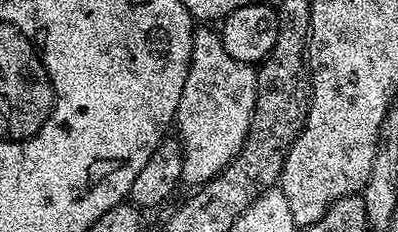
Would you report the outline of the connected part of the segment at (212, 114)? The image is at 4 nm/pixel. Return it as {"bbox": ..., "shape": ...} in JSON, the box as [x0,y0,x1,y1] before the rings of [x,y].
{"bbox":[176,26,258,185],"shape":[[[195,26],[188,81],[184,81],[176,116],[176,135],[182,145],[183,184],[201,185],[215,179],[235,159],[250,132],[256,105],[258,76],[255,68],[236,61],[236,57],[224,49],[221,34],[210,27],[213,26]]]}

